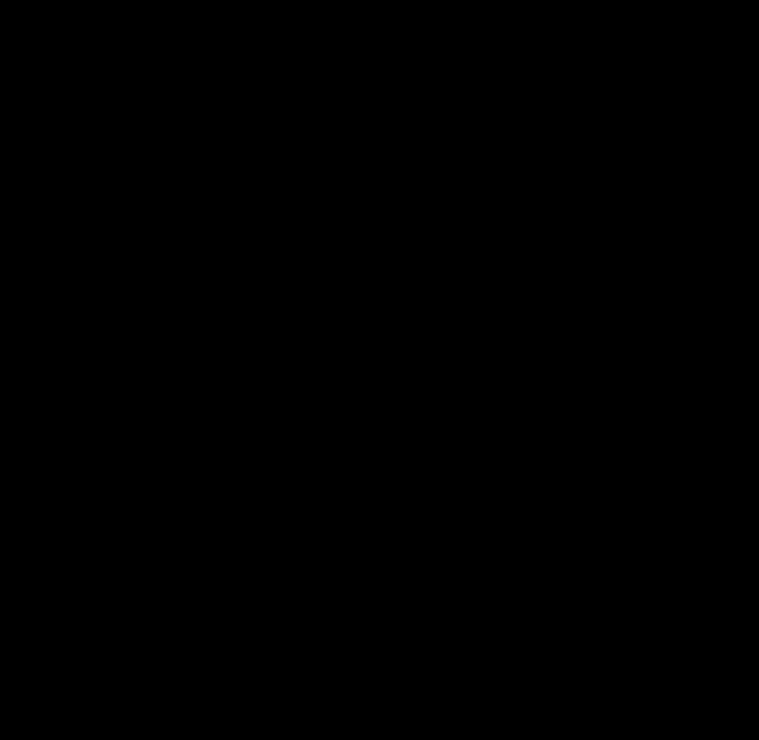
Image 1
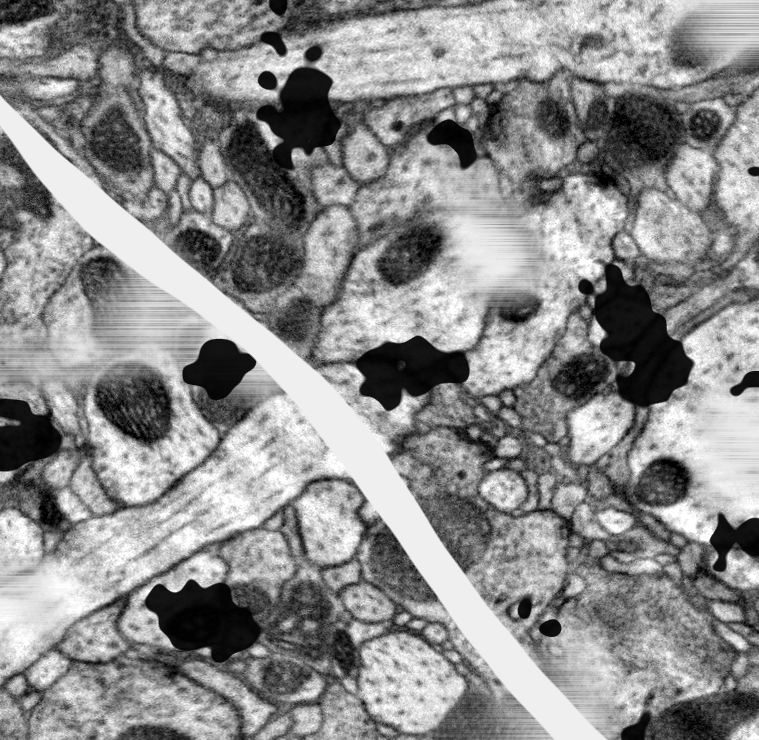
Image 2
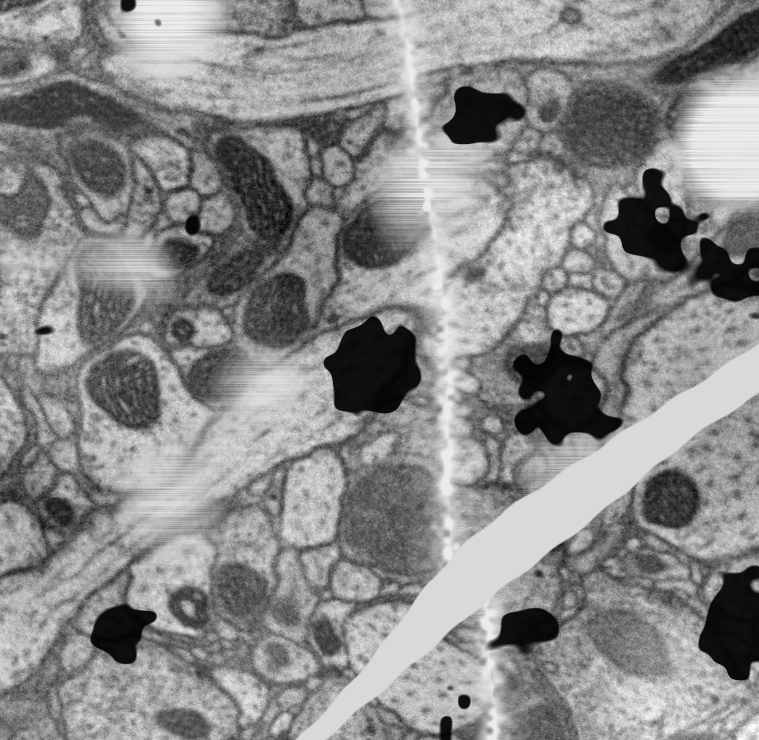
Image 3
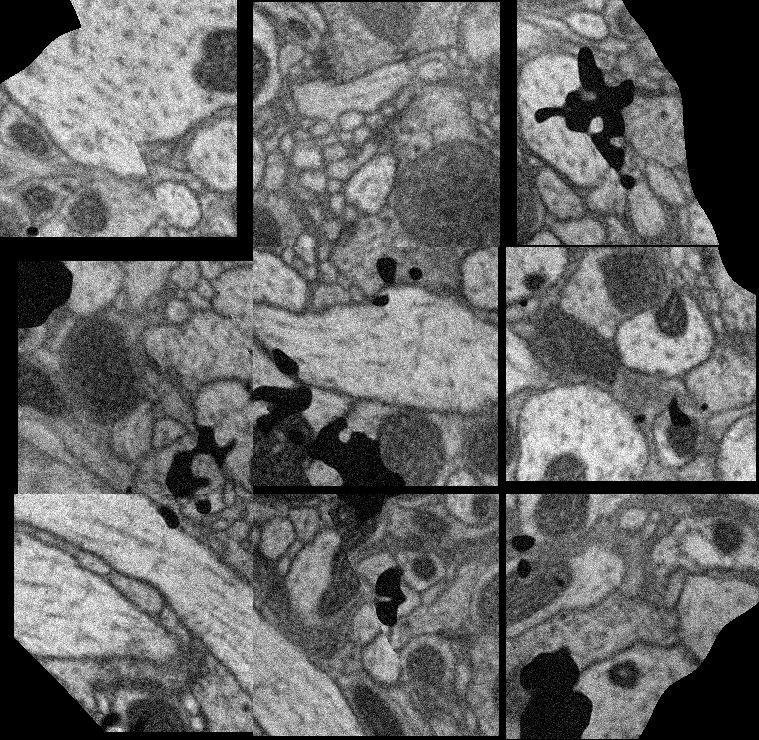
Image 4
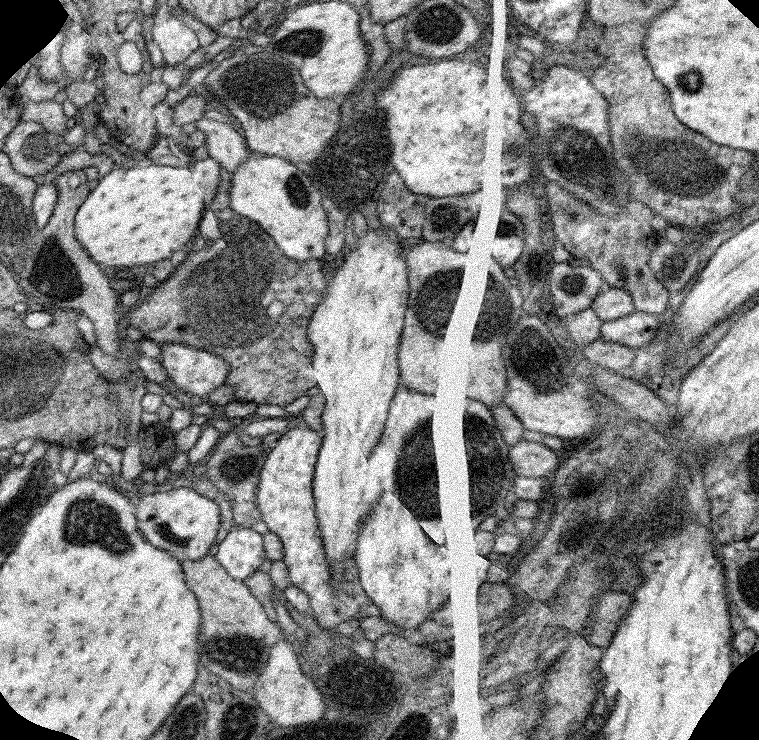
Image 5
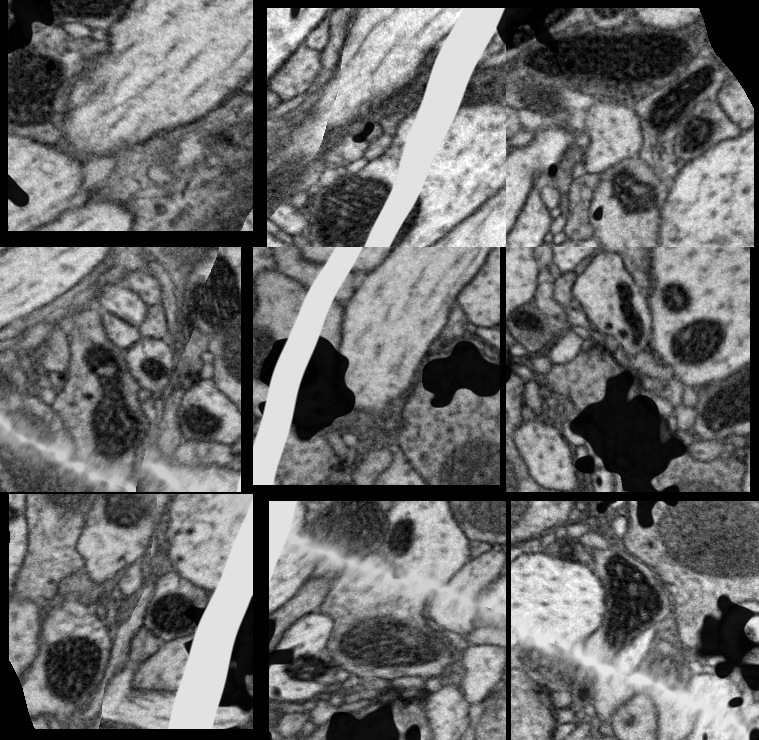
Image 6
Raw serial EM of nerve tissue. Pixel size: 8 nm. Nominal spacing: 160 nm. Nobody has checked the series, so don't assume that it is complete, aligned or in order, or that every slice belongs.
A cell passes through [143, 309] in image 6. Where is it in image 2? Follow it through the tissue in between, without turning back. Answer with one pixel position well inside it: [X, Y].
[162, 115]

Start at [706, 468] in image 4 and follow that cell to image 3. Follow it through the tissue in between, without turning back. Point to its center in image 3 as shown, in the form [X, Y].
[39, 478]

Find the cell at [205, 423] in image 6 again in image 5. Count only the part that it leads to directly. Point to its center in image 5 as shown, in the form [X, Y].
[500, 238]

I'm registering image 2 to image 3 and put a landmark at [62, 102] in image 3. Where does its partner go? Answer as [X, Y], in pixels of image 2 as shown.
[82, 114]

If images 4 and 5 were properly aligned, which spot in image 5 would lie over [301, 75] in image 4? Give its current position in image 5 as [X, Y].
[92, 455]

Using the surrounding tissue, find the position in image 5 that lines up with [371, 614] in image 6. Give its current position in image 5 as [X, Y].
[281, 100]

